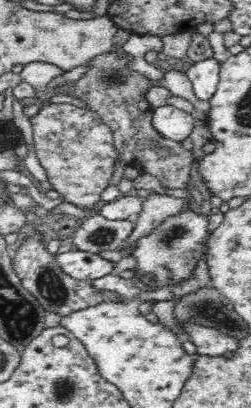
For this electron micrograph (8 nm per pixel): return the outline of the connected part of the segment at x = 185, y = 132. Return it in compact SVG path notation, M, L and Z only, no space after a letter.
M165 105L154 108L153 127L163 135L173 141L185 140L193 130L194 115L192 113L179 110L173 105Z

